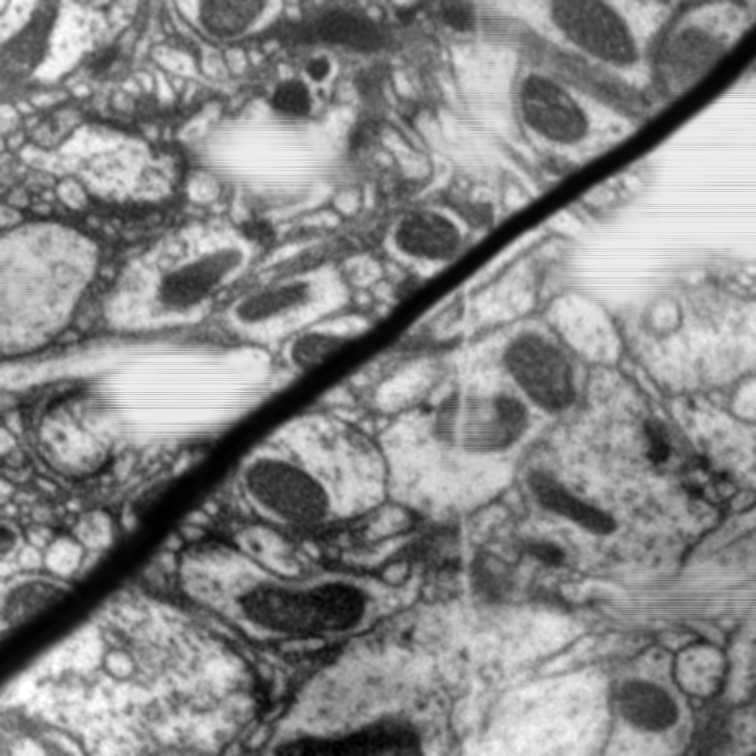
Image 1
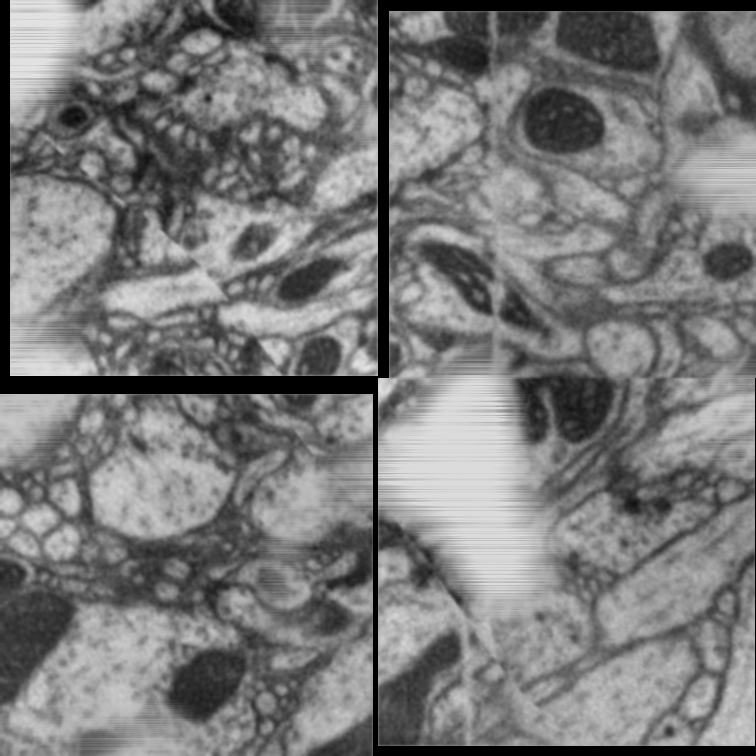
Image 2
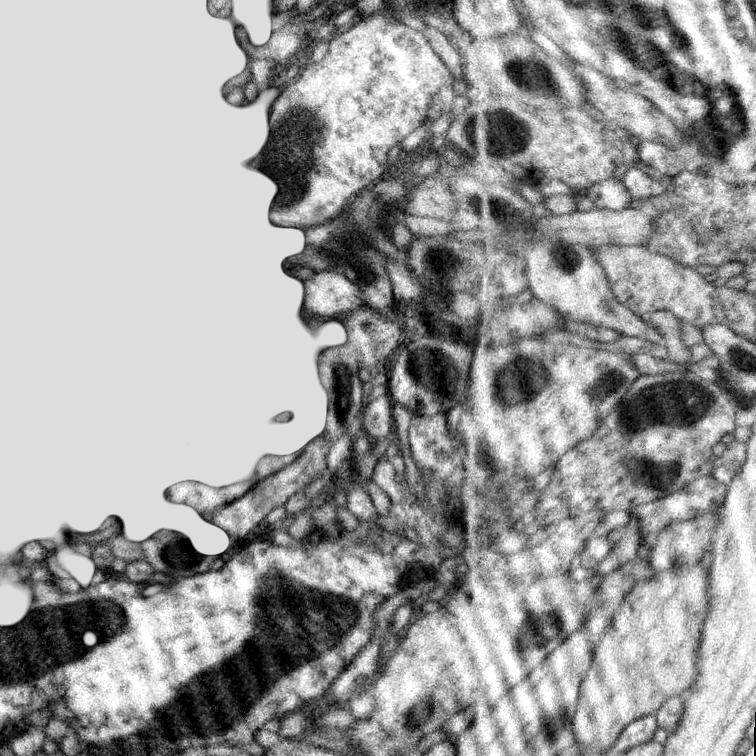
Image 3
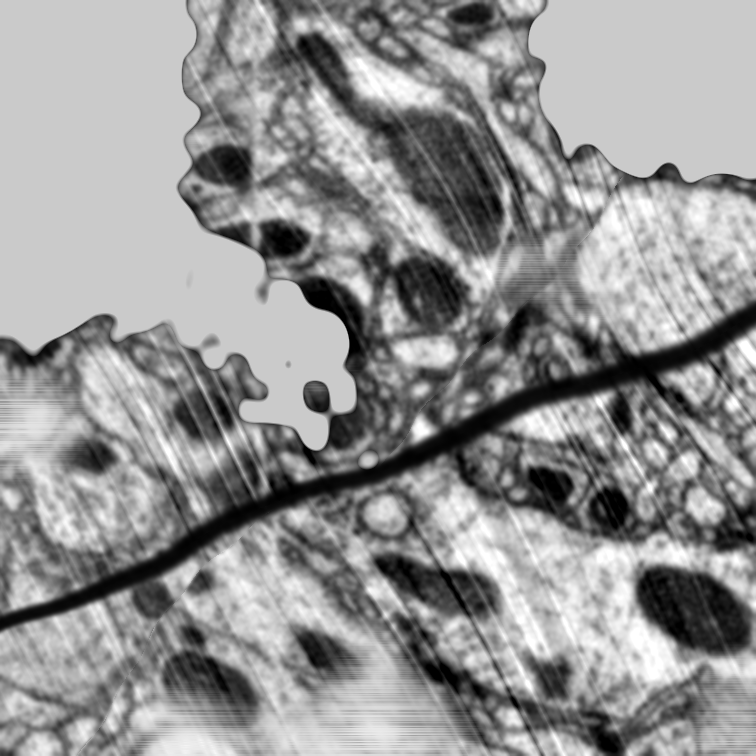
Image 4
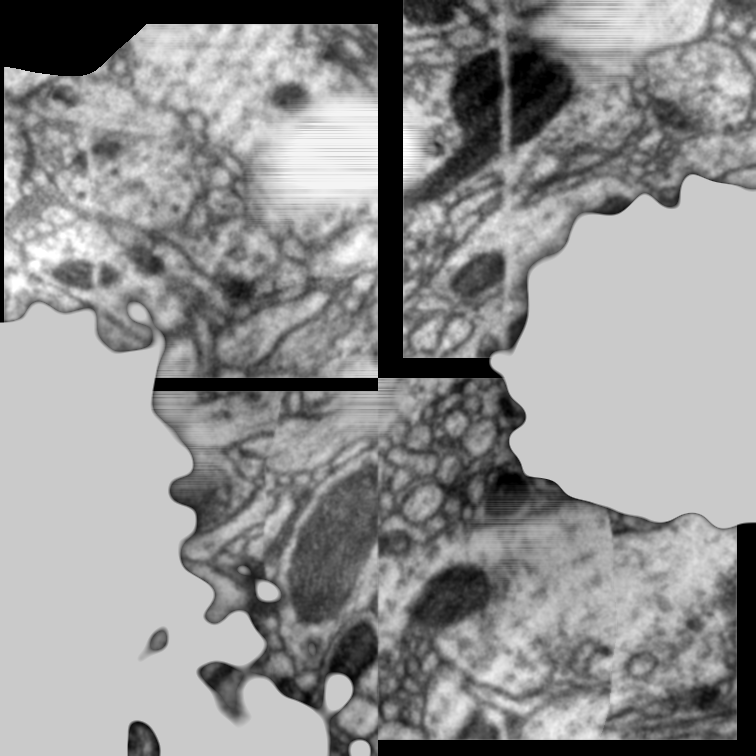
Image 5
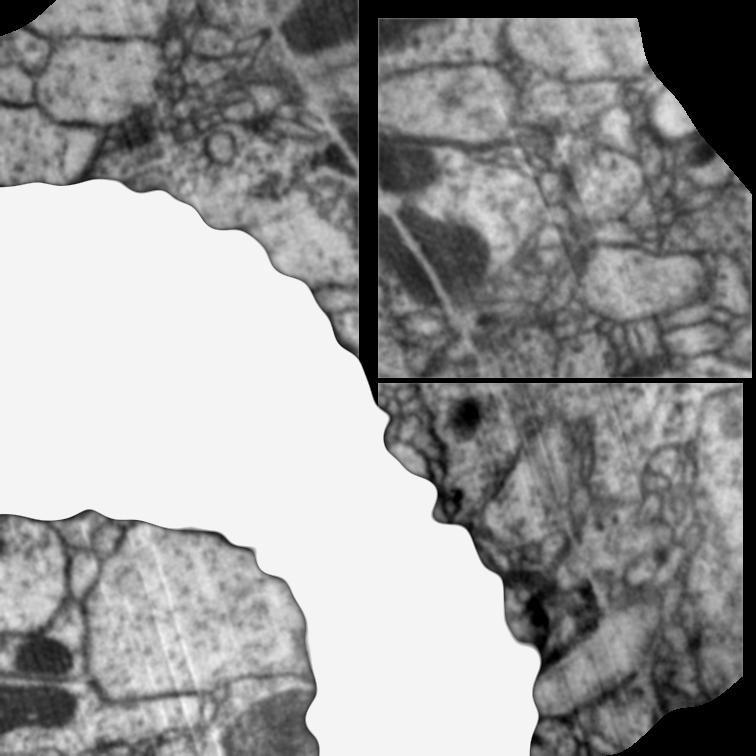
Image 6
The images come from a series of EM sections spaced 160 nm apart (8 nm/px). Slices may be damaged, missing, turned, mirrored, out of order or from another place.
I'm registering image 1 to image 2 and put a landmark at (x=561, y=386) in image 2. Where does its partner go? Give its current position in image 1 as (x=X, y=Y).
(x=545, y=375)

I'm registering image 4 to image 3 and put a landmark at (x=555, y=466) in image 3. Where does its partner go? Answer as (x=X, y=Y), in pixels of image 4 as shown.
(x=183, y=511)

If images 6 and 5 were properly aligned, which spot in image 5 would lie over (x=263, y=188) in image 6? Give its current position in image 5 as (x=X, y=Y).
(x=411, y=190)

